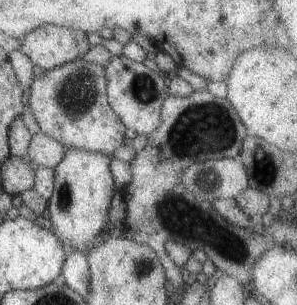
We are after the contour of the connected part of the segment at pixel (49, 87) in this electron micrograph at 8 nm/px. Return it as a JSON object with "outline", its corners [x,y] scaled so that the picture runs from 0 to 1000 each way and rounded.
{"outline":[[[256,190],[111,252],[98,344],[131,426],[219,485],[263,485],[384,518],[384,492],[418,462],[414,403],[360,334],[350,216]]]}

